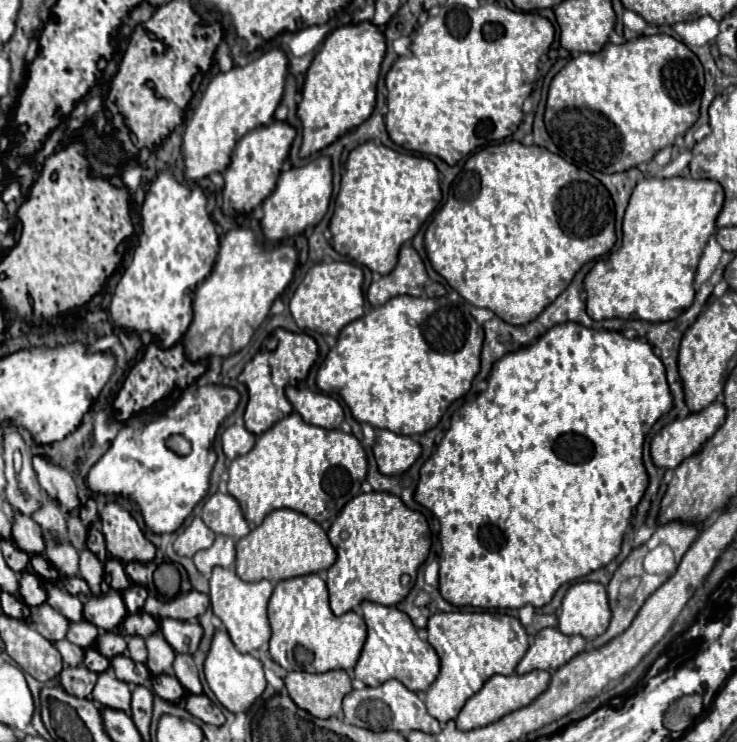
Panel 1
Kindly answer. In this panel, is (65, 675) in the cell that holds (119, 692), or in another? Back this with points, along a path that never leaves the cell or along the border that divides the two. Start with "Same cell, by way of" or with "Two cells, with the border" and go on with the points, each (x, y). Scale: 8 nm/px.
Two cells, with the border (90, 698), (94, 684), (96, 684), (96, 680), (98, 679), (98, 674)

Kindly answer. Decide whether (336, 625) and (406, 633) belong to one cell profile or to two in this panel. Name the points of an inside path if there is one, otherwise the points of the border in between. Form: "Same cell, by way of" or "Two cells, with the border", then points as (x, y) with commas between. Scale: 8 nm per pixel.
Two cells, with the border (358, 662), (367, 638), (367, 626), (363, 615), (361, 615), (359, 612)

